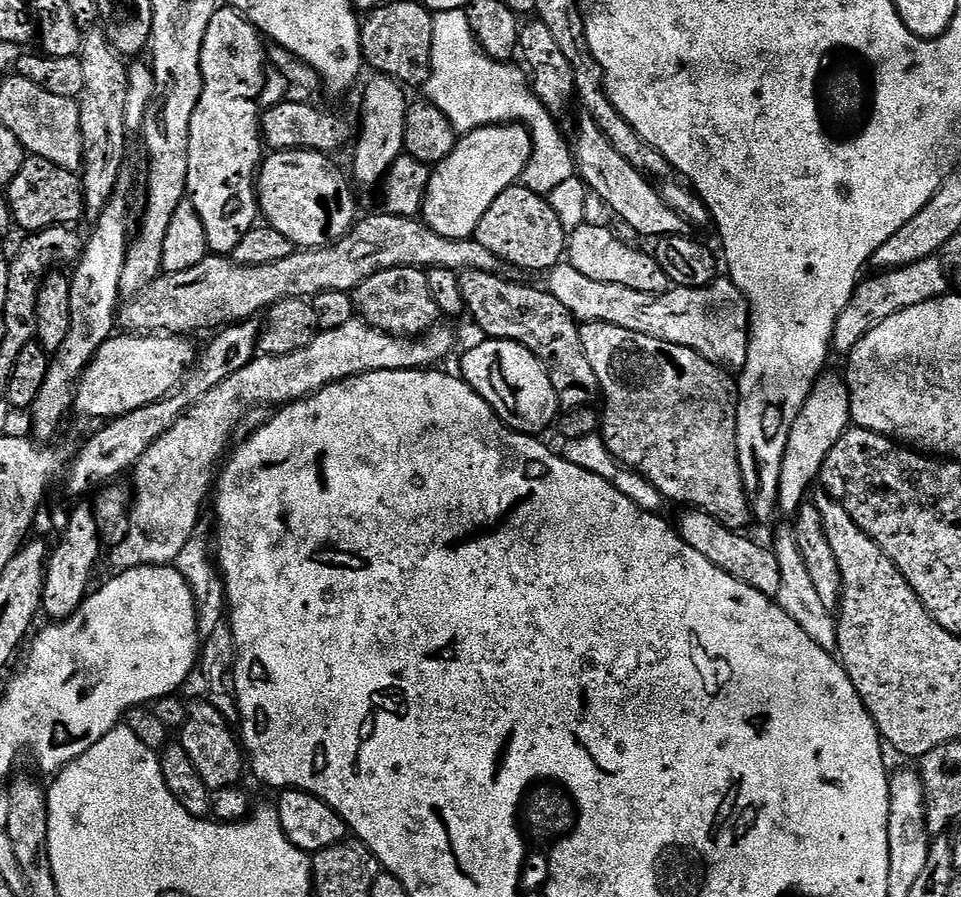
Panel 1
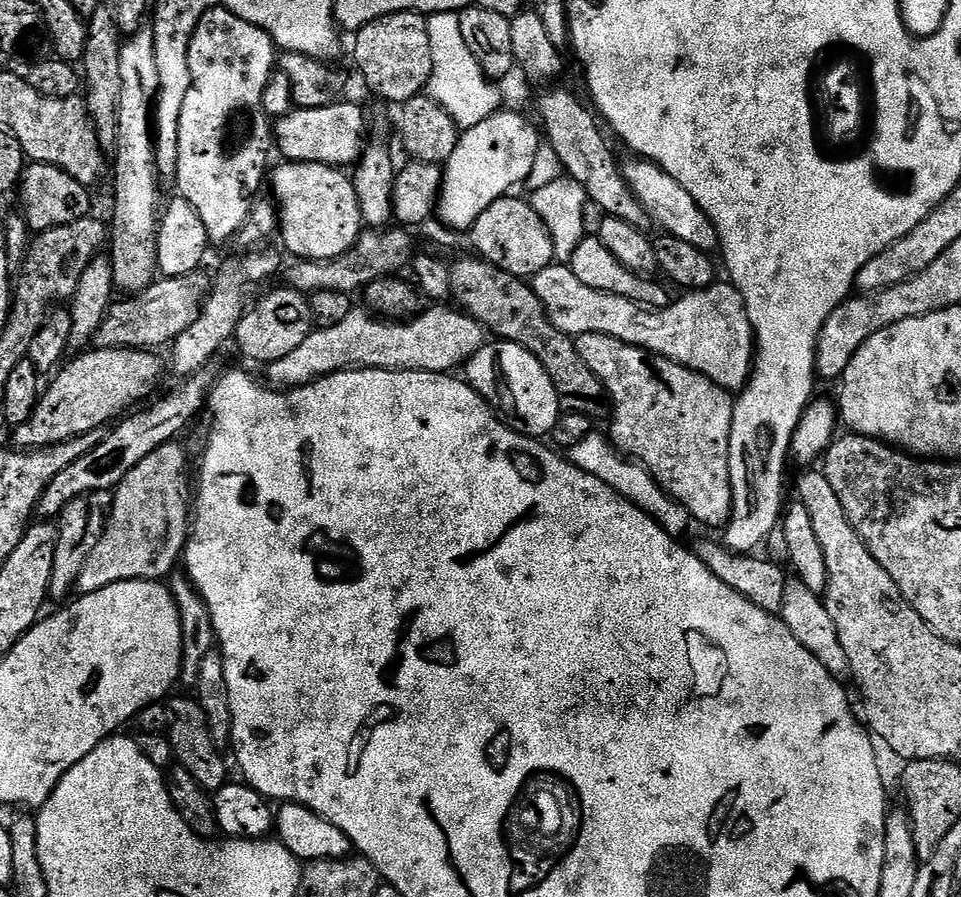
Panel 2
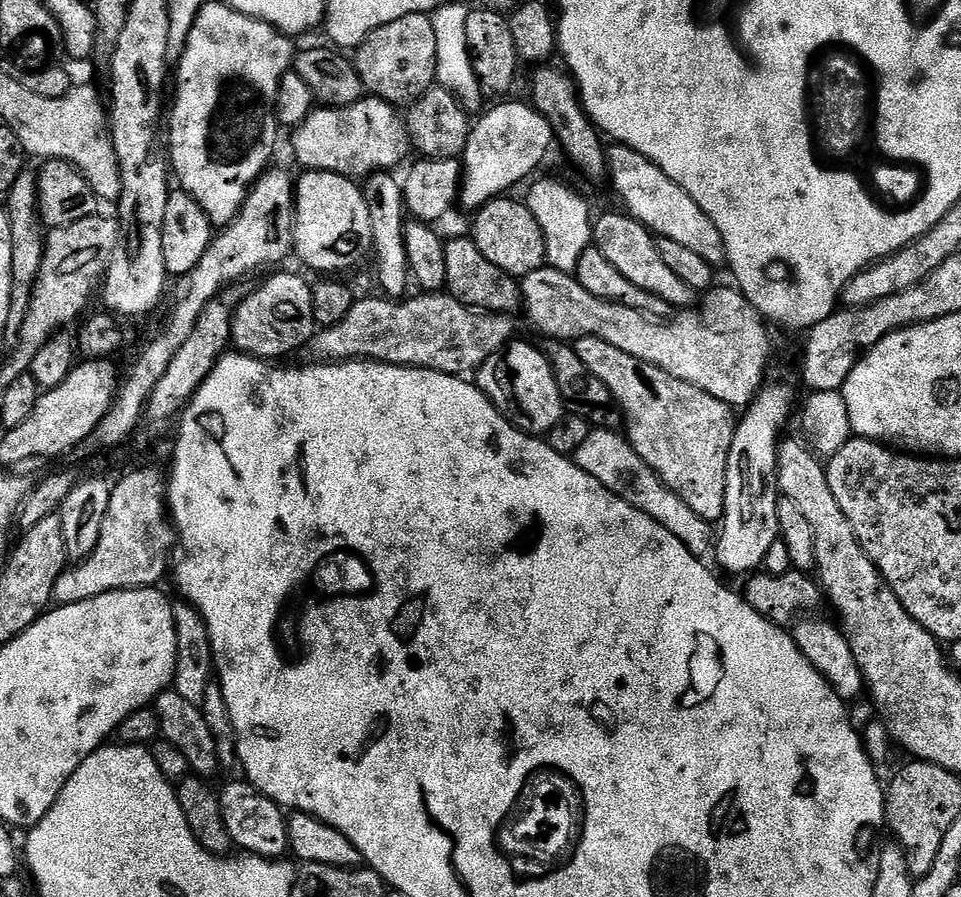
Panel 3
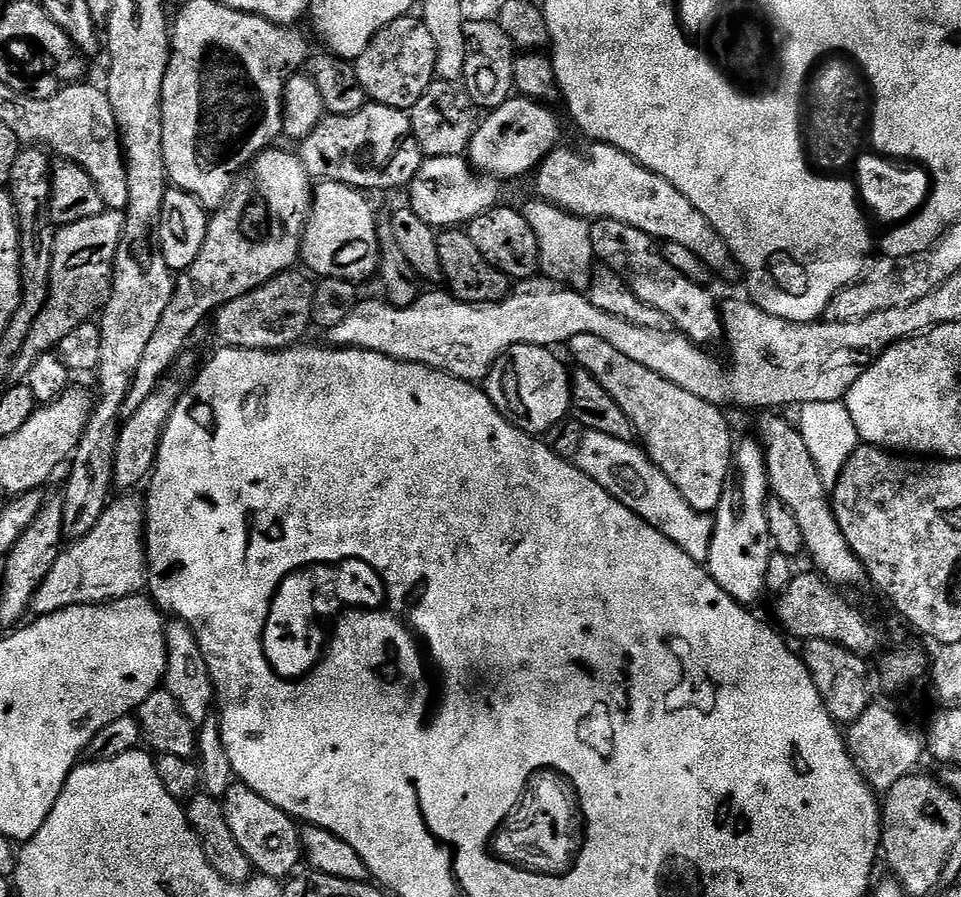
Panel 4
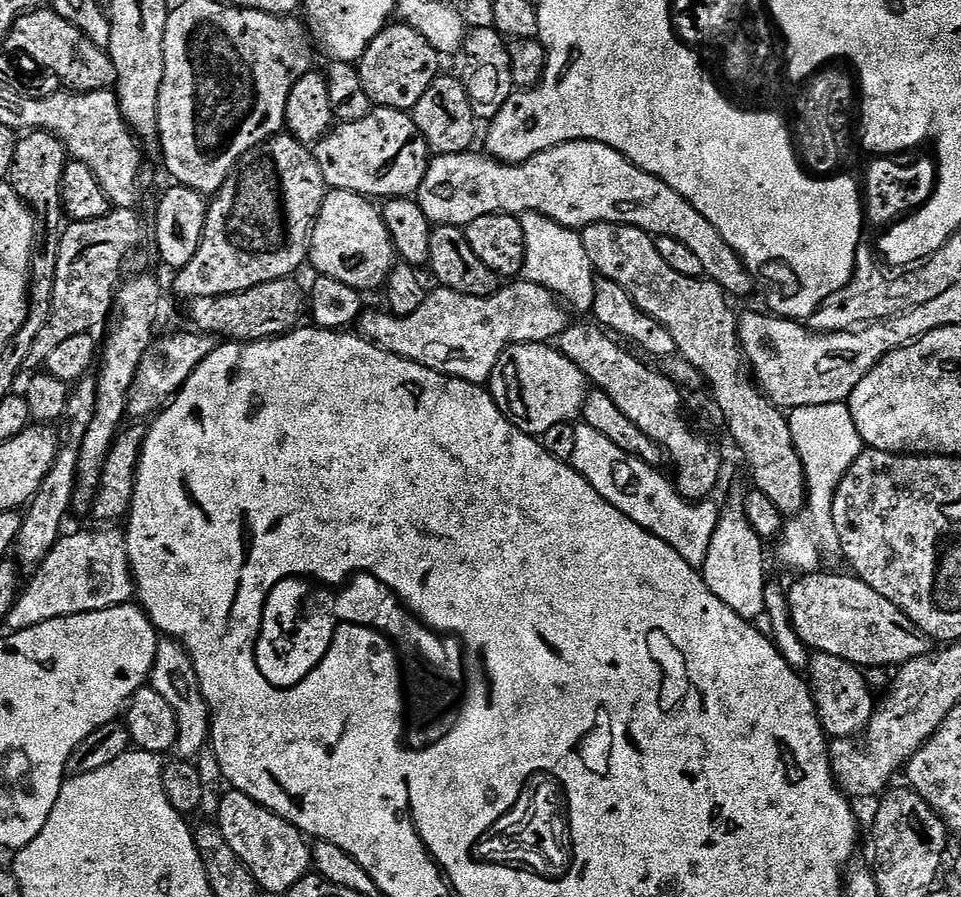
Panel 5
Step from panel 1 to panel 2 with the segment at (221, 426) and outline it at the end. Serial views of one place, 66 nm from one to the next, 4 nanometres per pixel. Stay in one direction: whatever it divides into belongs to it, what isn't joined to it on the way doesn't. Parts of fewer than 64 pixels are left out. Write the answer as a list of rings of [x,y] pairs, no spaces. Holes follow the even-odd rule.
[[[364,306],[353,307],[352,312],[342,318],[342,322],[329,328],[317,327],[303,340],[302,346],[286,354],[286,358],[278,358],[267,365],[267,383],[280,390],[301,388],[304,384],[321,380],[323,376],[357,368],[451,373],[456,370],[452,368],[459,364],[461,367],[476,351],[484,347],[485,329],[463,310],[452,306],[428,307],[403,322],[396,318],[378,318],[377,313]],[[180,442],[163,444],[154,450],[154,454],[146,454],[126,478],[114,490],[112,506],[108,514],[108,524],[104,527],[98,546],[94,546],[94,554],[86,560],[82,574],[76,583],[75,591],[83,594],[102,590],[106,586],[114,586],[114,582],[127,580],[160,580],[175,564],[181,563],[184,547],[190,535],[190,501],[194,496],[194,488],[188,484],[188,456]]]

